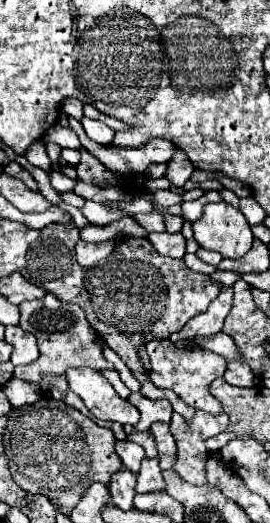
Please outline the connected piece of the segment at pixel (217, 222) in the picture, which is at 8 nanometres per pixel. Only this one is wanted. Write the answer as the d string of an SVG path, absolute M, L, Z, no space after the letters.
M208 203L202 217L192 223L200 247L218 251L222 257L242 257L252 247L252 231L246 217L228 203Z

